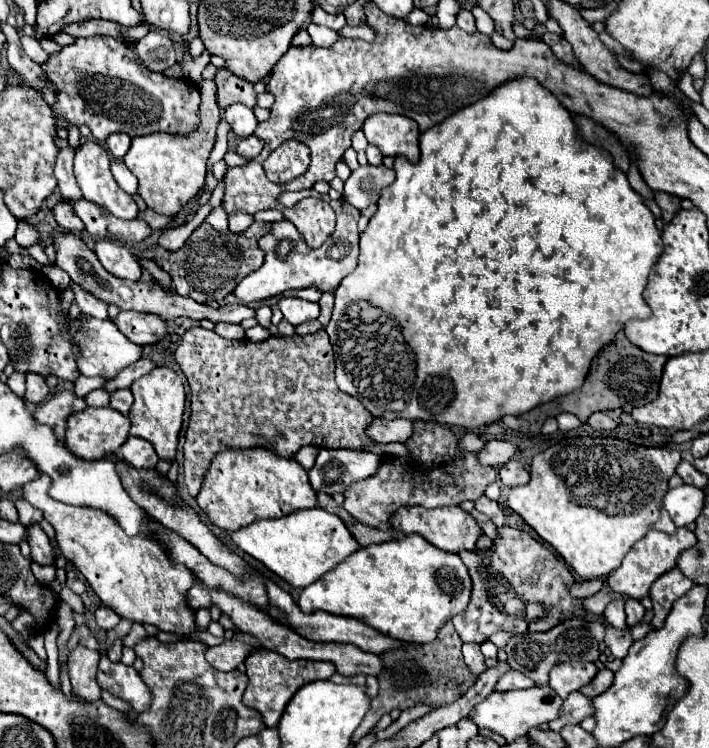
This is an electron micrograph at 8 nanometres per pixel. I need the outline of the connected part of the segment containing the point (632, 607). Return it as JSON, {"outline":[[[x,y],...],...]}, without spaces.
{"outline":[[[629,598],[629,600],[625,602],[625,612],[627,612],[627,624],[629,624],[629,626],[635,626],[635,624],[641,622],[641,618],[643,618],[643,614],[645,614],[645,608],[643,608],[641,602]]]}

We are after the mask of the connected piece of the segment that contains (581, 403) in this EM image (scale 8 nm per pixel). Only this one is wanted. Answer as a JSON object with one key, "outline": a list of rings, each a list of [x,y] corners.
{"outline":[[[619,332],[615,336],[615,340],[605,346],[591,362],[591,370],[583,382],[583,386],[571,394],[559,396],[547,404],[541,404],[533,410],[529,410],[527,414],[519,414],[519,416],[503,416],[503,424],[523,432],[523,434],[539,434],[541,426],[547,418],[557,416],[561,412],[571,412],[575,414],[583,424],[587,422],[587,418],[593,412],[601,412],[601,410],[611,410],[611,408],[625,408],[631,410],[635,406],[643,406],[651,400],[657,398],[659,392],[659,380],[663,374],[663,366],[667,362],[667,356],[655,356],[655,354],[645,354],[641,348],[633,346],[623,332]]]}

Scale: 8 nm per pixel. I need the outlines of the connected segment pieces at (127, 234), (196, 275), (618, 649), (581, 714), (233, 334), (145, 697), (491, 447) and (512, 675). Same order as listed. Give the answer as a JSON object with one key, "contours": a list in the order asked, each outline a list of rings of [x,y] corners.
{"contours":[[[[79,200],[79,204],[73,204],[73,208],[75,208],[75,214],[83,220],[85,230],[91,236],[117,240],[121,244],[135,244],[145,240],[151,234],[151,228],[145,220],[139,220],[139,218],[121,220],[109,214],[103,206],[99,208],[89,200]]],[[[203,222],[177,252],[167,252],[161,246],[155,246],[143,252],[143,258],[155,260],[173,278],[173,288],[181,296],[189,296],[199,304],[207,304],[209,300],[221,302],[247,274],[261,268],[263,252],[257,248],[257,240],[265,236],[269,228],[269,224],[253,222],[243,234],[233,234],[217,232]]],[[[607,624],[607,636],[605,636],[605,644],[607,644],[607,648],[611,650],[611,654],[613,654],[615,658],[621,658],[621,660],[623,660],[623,658],[627,656],[629,646],[633,644],[629,628],[625,628],[625,630],[615,630],[615,628],[611,628],[611,626]]],[[[573,692],[561,708],[559,718],[555,718],[553,722],[549,722],[549,730],[559,732],[565,724],[579,724],[585,716],[591,716],[591,700],[587,696],[583,696],[581,692]]],[[[217,324],[215,326],[215,332],[221,336],[221,338],[227,338],[227,340],[241,340],[245,338],[245,330],[241,324]]],[[[101,654],[97,680],[109,694],[129,702],[137,714],[145,712],[151,706],[151,690],[133,666],[125,666],[123,662],[115,664],[105,654]]],[[[491,440],[485,444],[483,450],[477,452],[479,456],[479,464],[481,466],[503,466],[505,462],[509,462],[515,454],[517,446],[511,442],[503,442],[503,440]]],[[[511,670],[511,672],[507,672],[507,676],[503,676],[503,680],[499,680],[495,690],[507,692],[507,690],[523,690],[523,688],[531,688],[531,686],[535,686],[535,682],[531,678],[527,678],[525,674],[521,674],[517,670]]]]}

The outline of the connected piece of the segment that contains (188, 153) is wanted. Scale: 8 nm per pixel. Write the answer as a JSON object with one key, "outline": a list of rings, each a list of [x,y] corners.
{"outline":[[[203,80],[199,126],[193,132],[189,132],[187,136],[159,132],[159,134],[133,138],[131,148],[125,154],[125,164],[137,176],[139,196],[145,200],[145,204],[151,210],[159,214],[175,216],[201,190],[201,186],[205,184],[207,160],[215,144],[215,136],[217,136],[215,132],[219,120],[221,120],[221,110],[215,100],[215,84],[213,80]]]}

